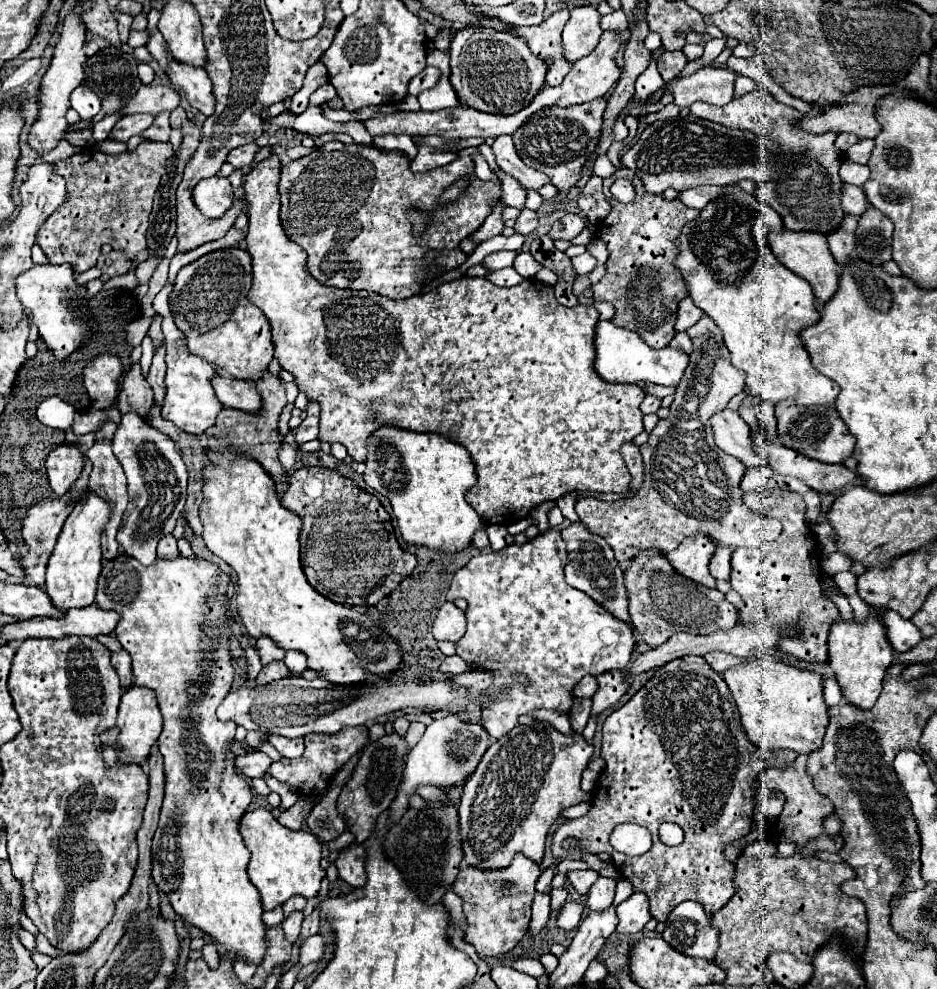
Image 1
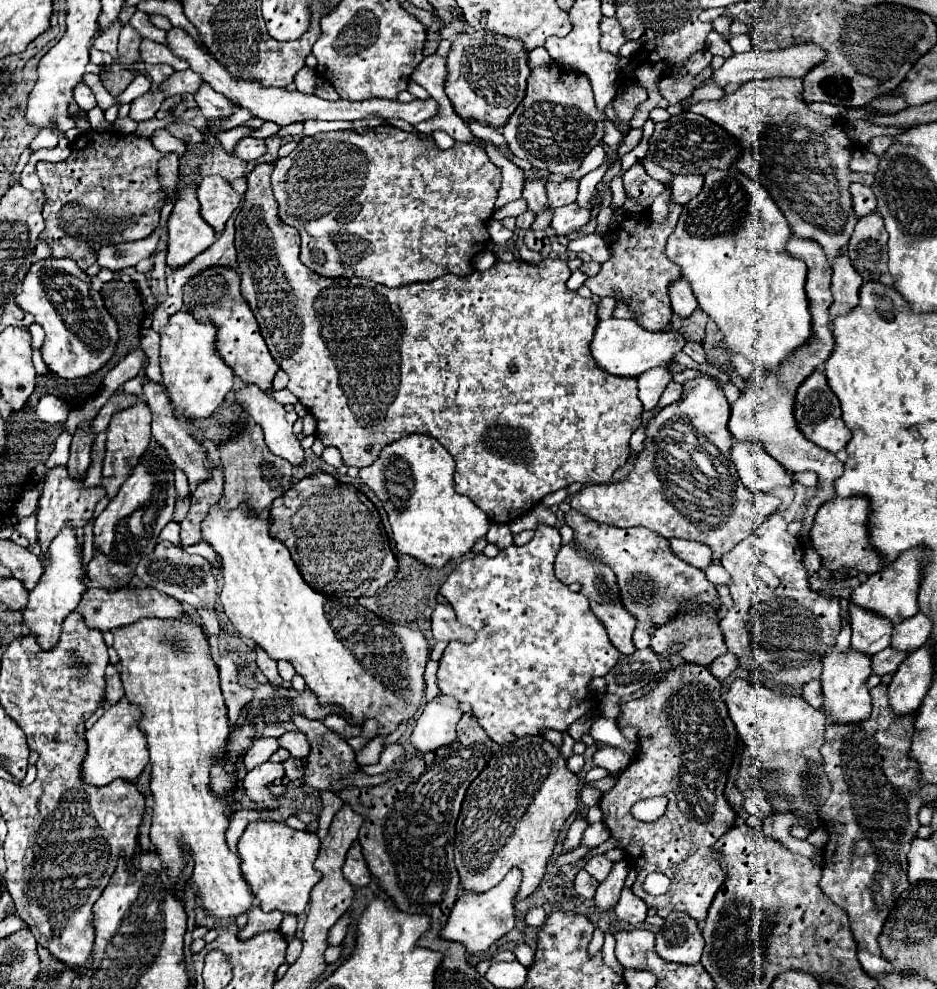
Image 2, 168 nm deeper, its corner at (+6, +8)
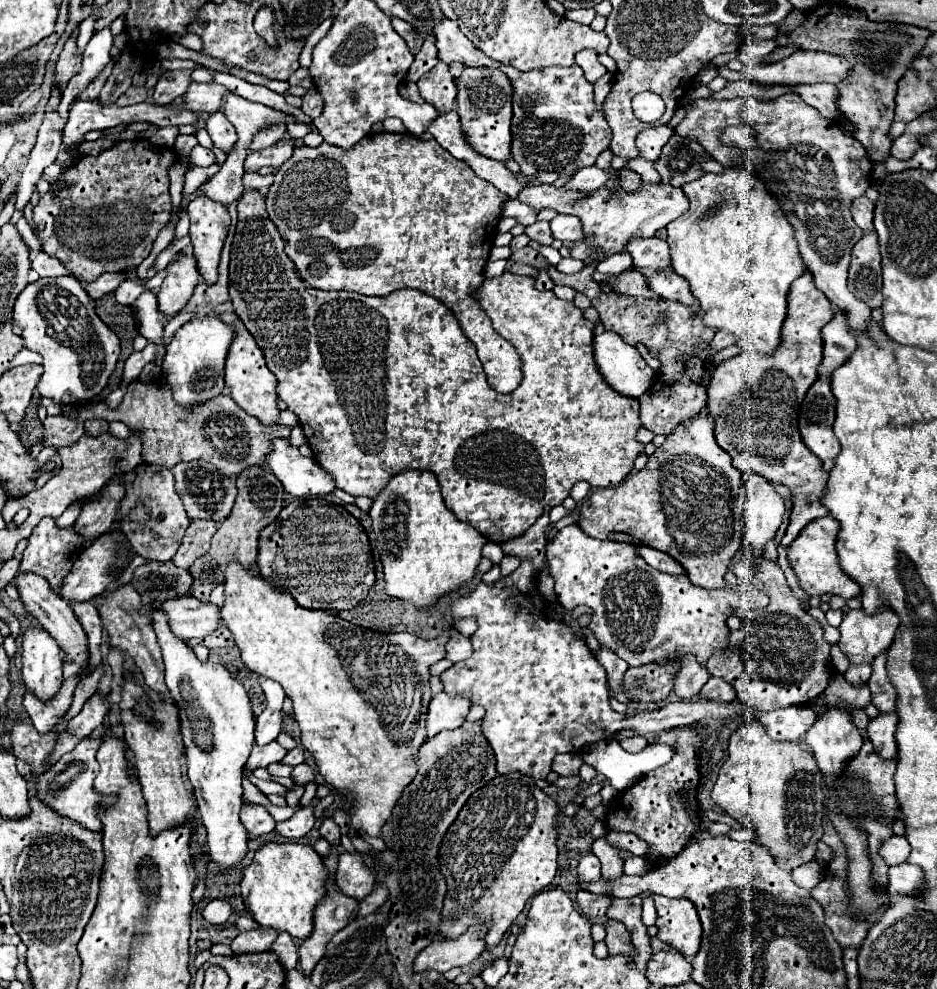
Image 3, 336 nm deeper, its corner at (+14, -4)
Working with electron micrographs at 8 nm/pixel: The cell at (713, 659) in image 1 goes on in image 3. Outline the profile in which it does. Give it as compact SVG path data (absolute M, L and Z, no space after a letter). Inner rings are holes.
M711 677L703 689L699 691L699 695L703 699L713 699L713 701L733 701L737 695L733 693L733 687L731 685L725 685L725 681L717 679L717 677Z

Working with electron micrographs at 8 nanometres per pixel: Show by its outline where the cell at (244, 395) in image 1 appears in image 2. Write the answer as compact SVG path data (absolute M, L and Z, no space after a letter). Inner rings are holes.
M245 385L243 389L235 391L235 403L247 413L247 417L251 417L255 423L259 423L263 427L265 445L269 447L271 453L287 459L293 465L301 465L303 463L305 453L303 453L303 447L299 445L299 439L293 433L293 423L297 421L297 413L295 411L287 413L281 403L277 403L271 395L261 391L257 385Z

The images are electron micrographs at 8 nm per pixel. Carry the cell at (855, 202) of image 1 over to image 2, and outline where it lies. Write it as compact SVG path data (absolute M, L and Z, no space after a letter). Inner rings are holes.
M851 183L849 193L851 193L851 197L853 197L853 209L855 209L855 213L857 213L859 217L869 215L869 213L875 211L877 201L875 201L875 197L873 197L871 187L865 187L865 185L861 185L861 183Z

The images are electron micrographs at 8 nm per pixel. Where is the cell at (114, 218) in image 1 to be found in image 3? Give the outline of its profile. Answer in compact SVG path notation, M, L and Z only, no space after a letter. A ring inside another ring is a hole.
M121 141L97 157L83 155L73 167L73 185L53 195L51 191L39 199L33 209L33 221L37 225L35 235L43 243L43 251L57 257L79 281L89 283L105 271L121 273L129 267L139 267L149 257L157 233L171 219L171 197L169 197L169 165L177 161L177 155L169 149L153 149L149 141Z

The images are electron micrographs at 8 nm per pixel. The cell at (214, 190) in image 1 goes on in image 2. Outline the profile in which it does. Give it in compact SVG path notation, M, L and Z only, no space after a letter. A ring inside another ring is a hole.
M209 175L209 177L203 177L203 181L199 183L197 199L201 203L201 217L217 233L221 233L225 227L225 221L237 209L241 195L223 177Z

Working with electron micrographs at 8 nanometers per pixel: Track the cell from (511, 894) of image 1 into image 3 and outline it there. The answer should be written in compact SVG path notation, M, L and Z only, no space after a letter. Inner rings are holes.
M475 925L469 933L463 933L457 941L433 941L427 945L413 963L415 973L433 969L445 973L453 967L465 967L473 963L485 951L485 929Z

